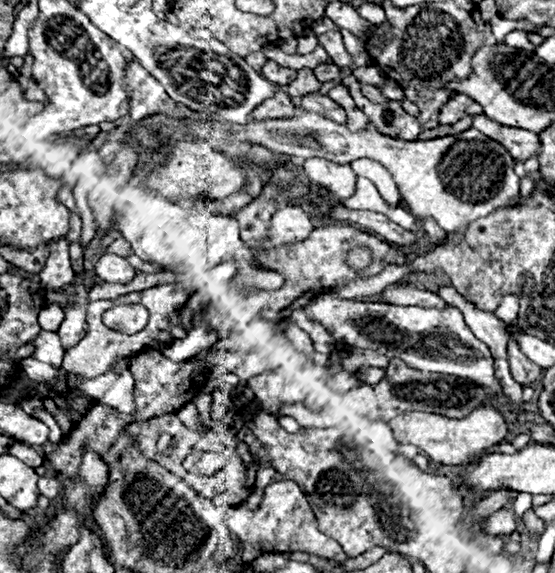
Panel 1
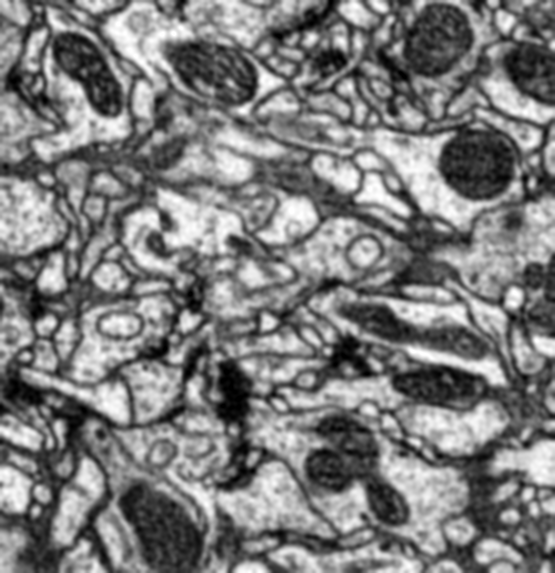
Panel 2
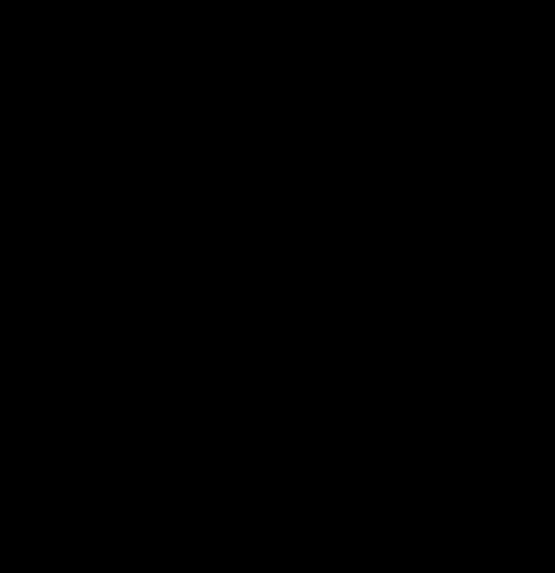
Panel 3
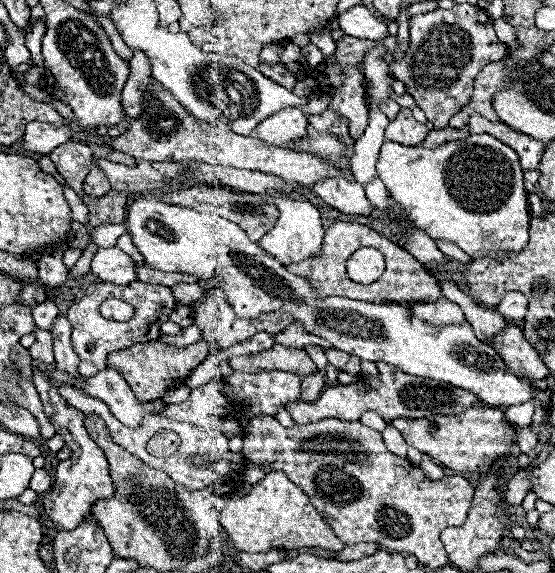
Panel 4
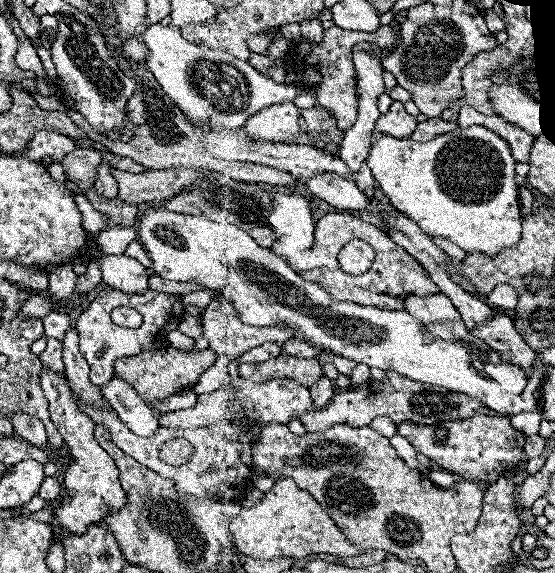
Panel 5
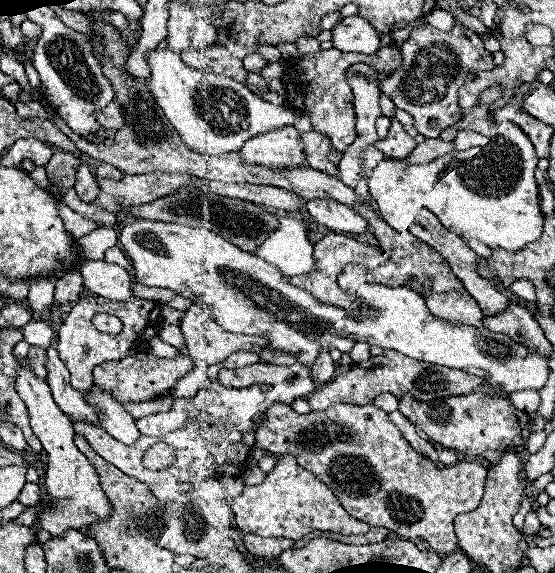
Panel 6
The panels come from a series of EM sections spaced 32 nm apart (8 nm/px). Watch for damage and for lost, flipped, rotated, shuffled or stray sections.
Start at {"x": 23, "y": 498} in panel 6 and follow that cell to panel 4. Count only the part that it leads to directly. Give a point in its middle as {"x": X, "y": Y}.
{"x": 41, "y": 482}

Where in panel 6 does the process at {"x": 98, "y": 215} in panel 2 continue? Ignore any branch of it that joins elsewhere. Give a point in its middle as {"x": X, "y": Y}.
{"x": 87, "y": 189}

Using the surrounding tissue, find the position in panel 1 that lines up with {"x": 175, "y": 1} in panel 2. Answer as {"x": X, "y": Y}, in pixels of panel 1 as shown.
{"x": 170, "y": 7}

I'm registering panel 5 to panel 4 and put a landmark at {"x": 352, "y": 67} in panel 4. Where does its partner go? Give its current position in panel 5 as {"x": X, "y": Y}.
{"x": 343, "y": 59}

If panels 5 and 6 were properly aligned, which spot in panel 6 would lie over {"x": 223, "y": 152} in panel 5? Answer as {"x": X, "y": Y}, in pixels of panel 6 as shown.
{"x": 221, "y": 174}

